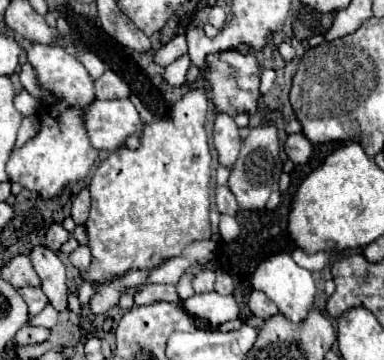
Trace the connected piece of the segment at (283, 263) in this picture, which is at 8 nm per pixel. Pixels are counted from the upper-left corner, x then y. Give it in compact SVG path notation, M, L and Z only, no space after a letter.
M277 253L277 255L271 255L265 261L261 261L261 265L257 265L257 269L253 273L251 283L253 283L255 291L263 291L279 307L279 313L283 313L291 321L303 321L305 313L309 313L309 309L313 307L313 299L315 299L313 277L307 269L295 265L295 261L289 257L289 253Z

